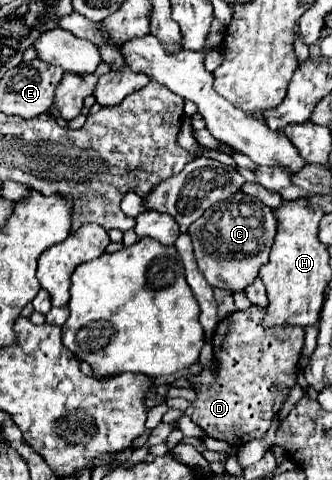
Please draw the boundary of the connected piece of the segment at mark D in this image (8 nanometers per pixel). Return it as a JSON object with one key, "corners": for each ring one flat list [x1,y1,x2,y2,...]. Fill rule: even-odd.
{"corners":[[249,307,247,311,235,311,219,321,217,331,213,335,213,353,219,361,217,369,217,381,213,385,199,385,197,387,197,401,195,411,191,415,193,423,199,425,203,431,207,431,215,439,229,441,231,445,241,445,251,439,261,439,265,431,271,427,273,417,285,403,289,389,297,383,297,361,303,347,303,329,283,331,283,335,267,335,267,329,263,327,263,315,265,311,259,311,259,307]]}

